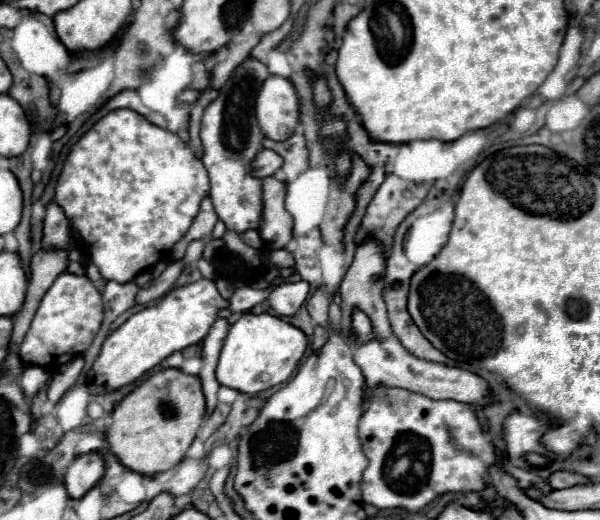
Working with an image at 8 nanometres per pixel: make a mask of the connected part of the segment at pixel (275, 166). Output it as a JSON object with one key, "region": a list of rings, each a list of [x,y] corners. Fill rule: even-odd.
{"region":[[[260,150],[258,156],[256,156],[256,160],[254,160],[254,164],[252,164],[254,176],[258,176],[258,178],[274,176],[274,174],[280,170],[282,162],[284,162],[284,160],[282,160],[280,154],[276,154],[274,150]]]}

